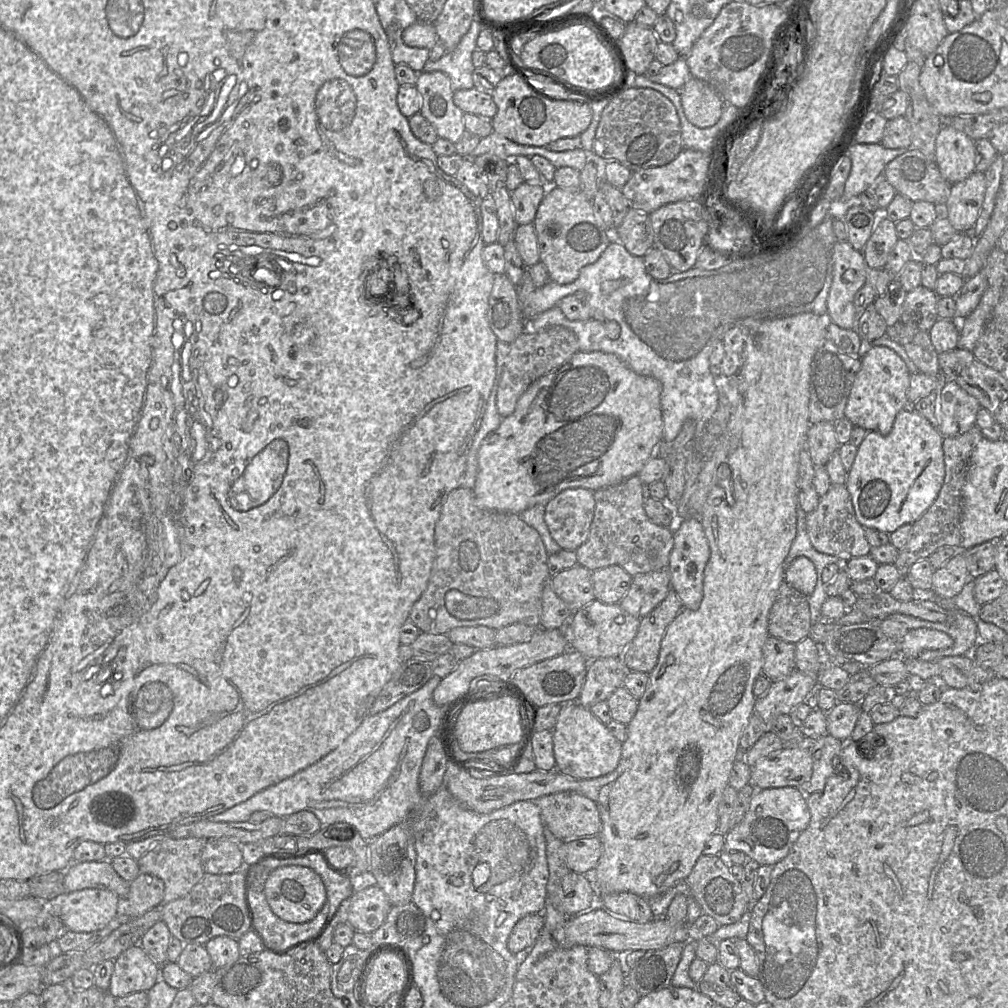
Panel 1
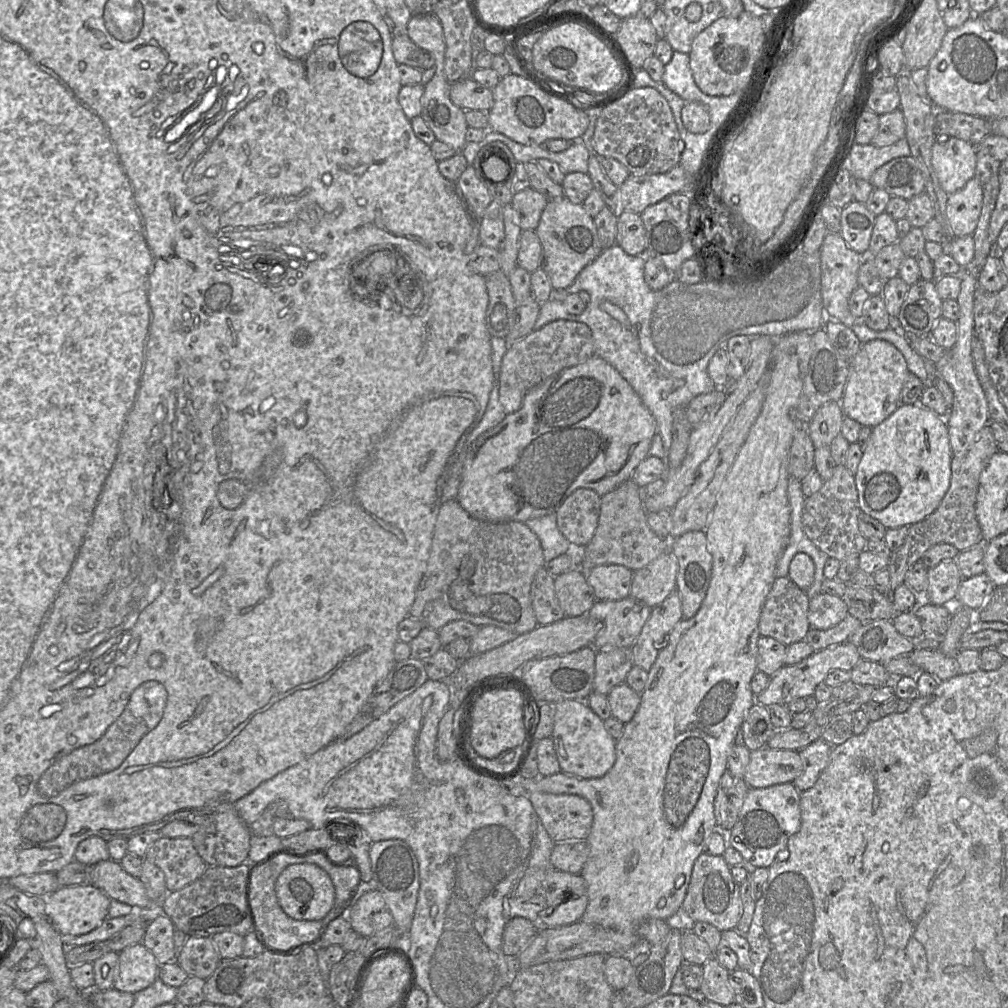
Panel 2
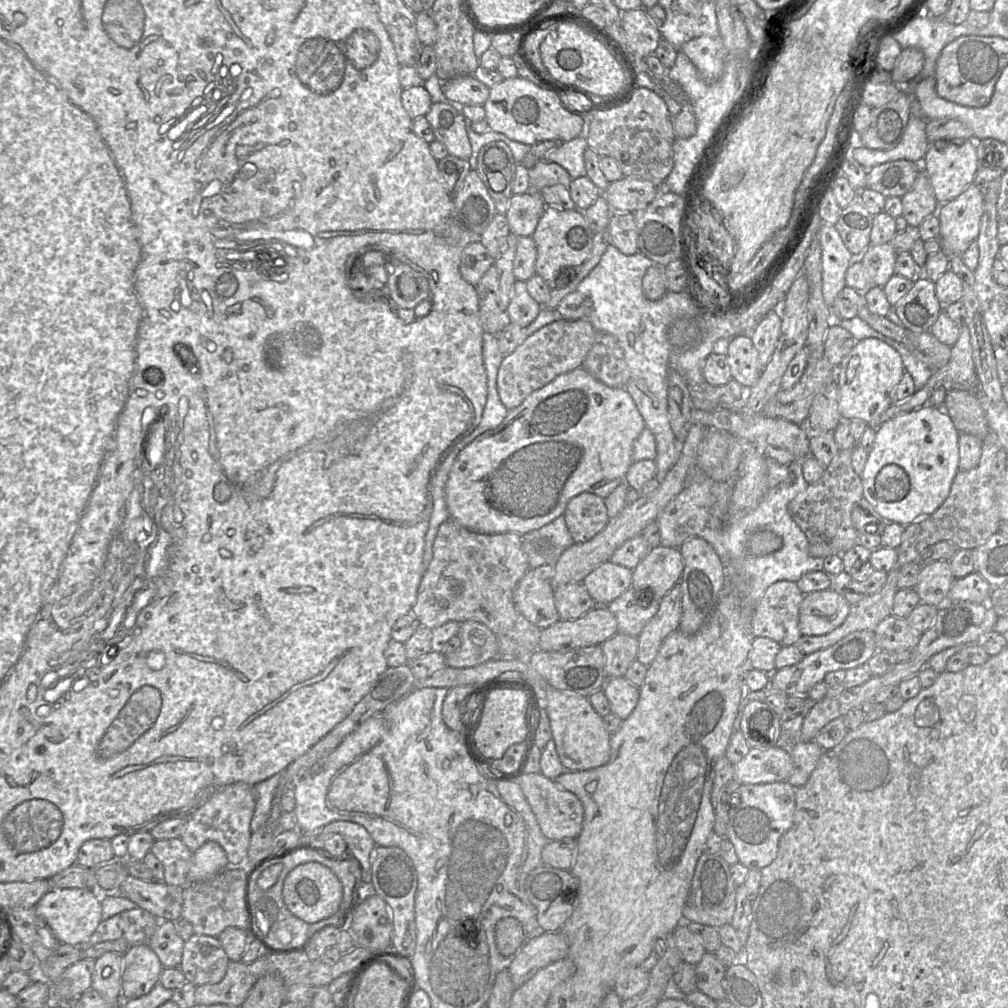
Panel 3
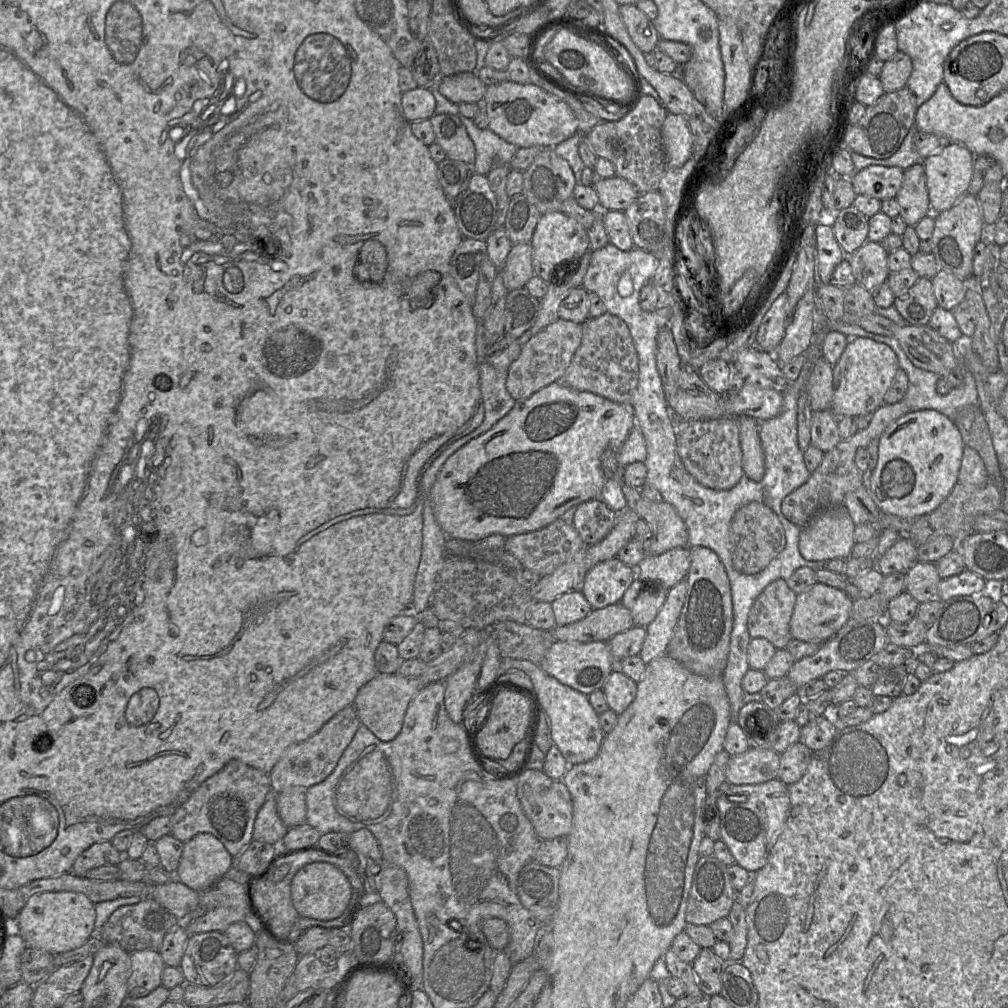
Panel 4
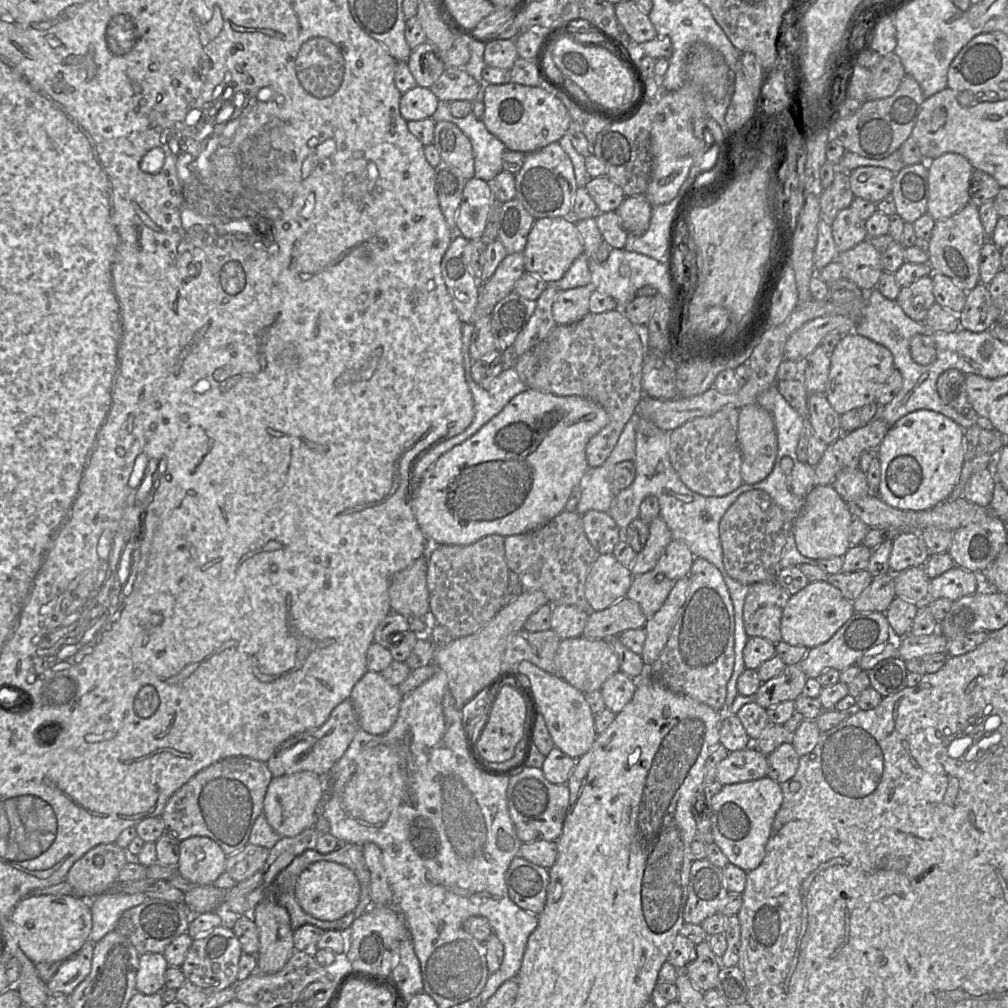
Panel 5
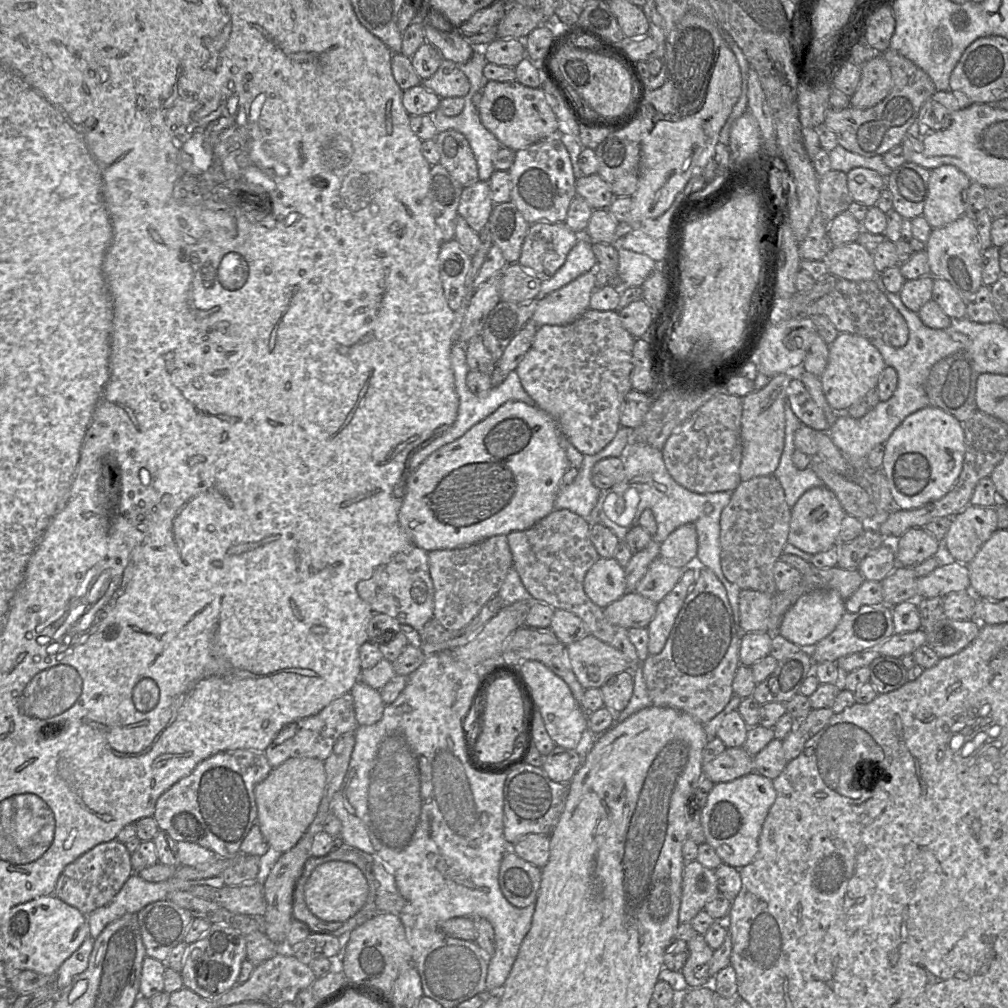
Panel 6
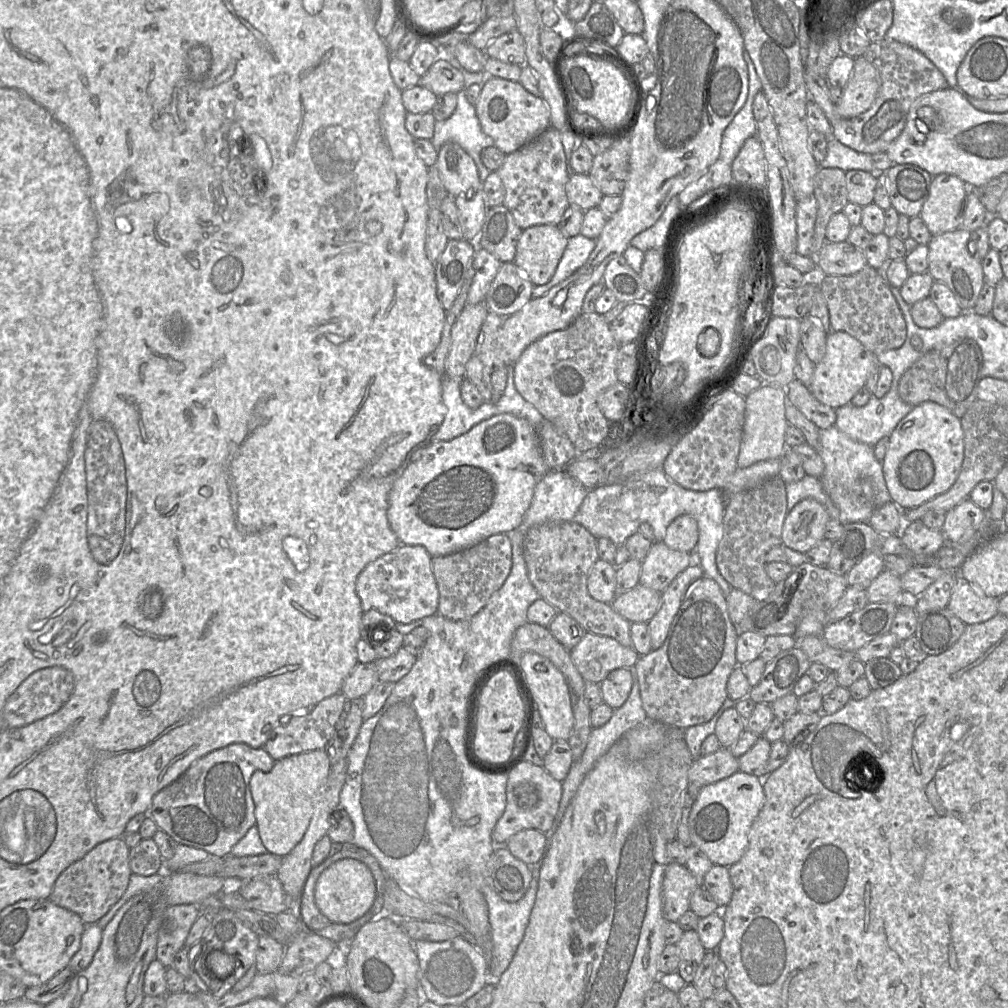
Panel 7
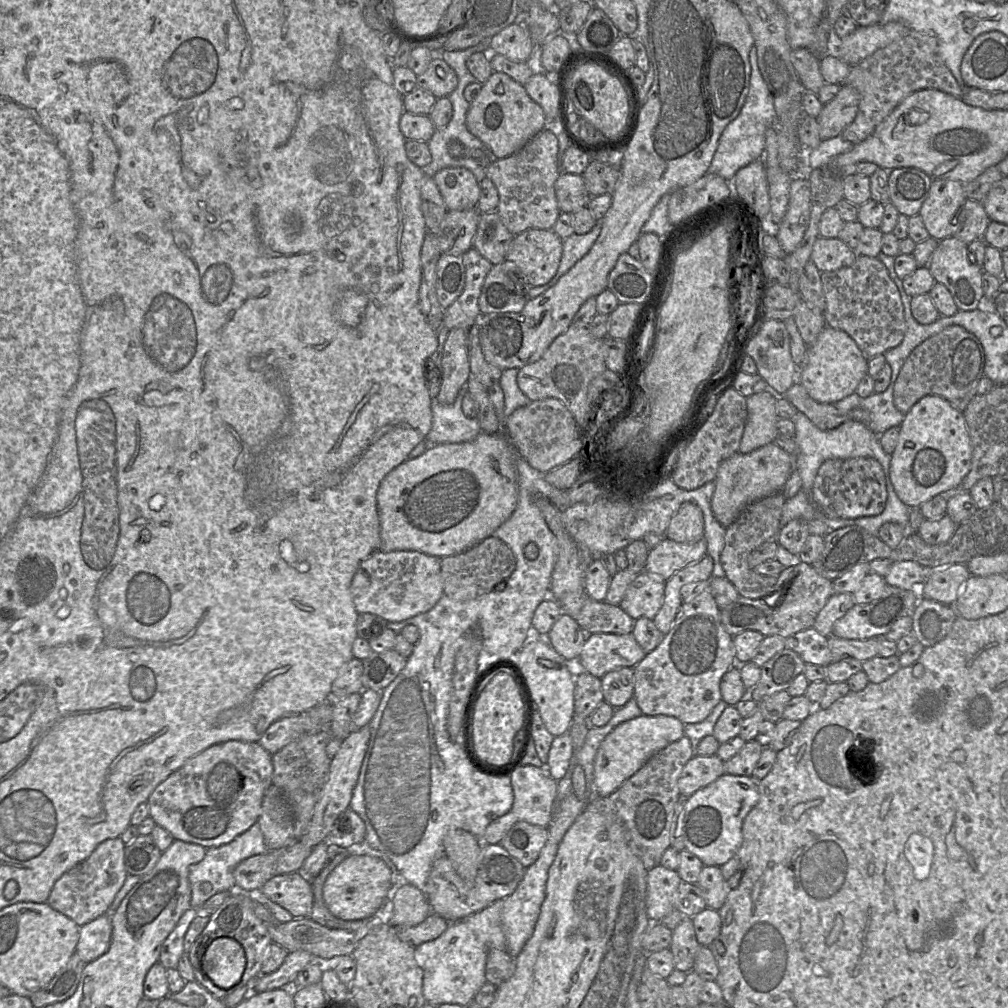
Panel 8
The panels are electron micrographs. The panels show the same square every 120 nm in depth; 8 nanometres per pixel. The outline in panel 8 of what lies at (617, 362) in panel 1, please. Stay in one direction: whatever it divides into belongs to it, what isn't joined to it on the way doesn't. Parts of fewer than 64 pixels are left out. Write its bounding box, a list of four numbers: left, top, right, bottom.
[376,430,518,558]

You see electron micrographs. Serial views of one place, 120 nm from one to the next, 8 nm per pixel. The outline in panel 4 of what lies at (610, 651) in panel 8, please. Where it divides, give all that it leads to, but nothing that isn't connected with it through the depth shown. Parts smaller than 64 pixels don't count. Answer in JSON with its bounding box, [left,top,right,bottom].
[540,641,617,696]

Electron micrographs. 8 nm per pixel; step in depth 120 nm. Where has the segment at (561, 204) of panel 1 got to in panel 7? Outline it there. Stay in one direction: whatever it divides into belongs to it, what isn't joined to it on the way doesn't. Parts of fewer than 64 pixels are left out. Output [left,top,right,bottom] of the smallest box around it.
[513,225,567,285]

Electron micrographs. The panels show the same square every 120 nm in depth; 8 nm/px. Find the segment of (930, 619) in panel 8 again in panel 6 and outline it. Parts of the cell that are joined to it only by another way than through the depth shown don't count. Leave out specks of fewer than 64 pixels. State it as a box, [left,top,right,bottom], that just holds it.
[921,617,981,658]

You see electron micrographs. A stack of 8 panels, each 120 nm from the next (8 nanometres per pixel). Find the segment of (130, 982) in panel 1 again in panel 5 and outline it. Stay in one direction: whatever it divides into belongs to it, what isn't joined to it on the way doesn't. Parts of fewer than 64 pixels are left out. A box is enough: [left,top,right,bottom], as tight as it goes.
[136,953,169,995]

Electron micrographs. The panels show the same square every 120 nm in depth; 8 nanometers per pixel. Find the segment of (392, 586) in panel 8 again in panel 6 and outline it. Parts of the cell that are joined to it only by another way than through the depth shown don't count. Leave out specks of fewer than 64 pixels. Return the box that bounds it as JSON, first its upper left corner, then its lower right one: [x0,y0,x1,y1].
[357,545,434,634]

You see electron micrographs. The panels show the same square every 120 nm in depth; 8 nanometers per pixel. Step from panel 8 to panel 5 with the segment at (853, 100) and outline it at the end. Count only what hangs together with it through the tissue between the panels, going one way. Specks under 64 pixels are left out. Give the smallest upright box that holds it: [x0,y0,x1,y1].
[867,52,906,100]

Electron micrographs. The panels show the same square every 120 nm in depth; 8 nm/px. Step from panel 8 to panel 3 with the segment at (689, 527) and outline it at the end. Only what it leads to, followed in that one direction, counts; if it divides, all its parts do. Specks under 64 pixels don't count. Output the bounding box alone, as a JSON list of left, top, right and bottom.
[631,545,683,600]

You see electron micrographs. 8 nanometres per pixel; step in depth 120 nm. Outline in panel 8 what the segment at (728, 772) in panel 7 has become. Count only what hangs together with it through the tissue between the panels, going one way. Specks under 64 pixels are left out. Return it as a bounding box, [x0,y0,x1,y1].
[678,754,724,798]

